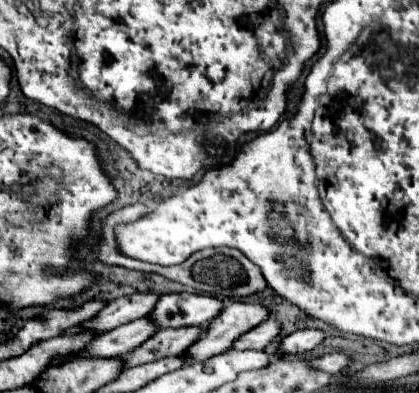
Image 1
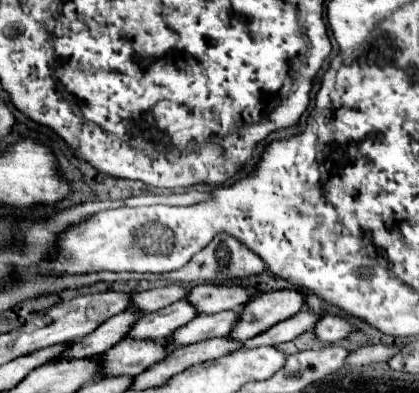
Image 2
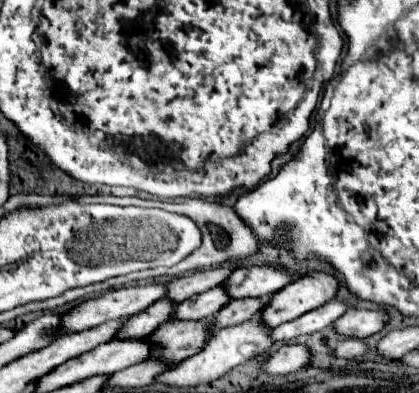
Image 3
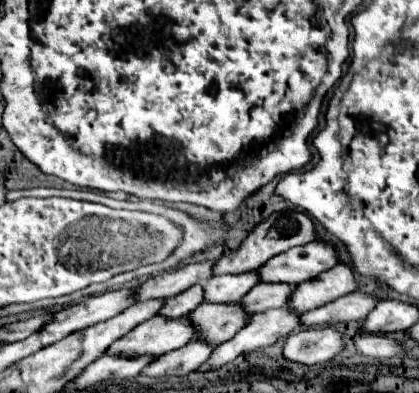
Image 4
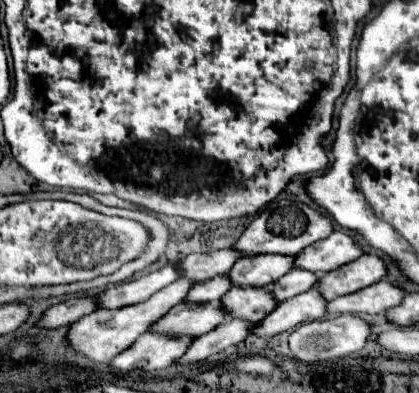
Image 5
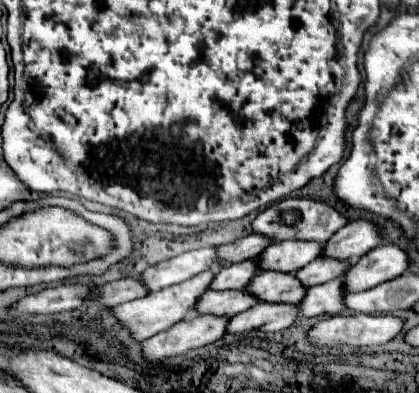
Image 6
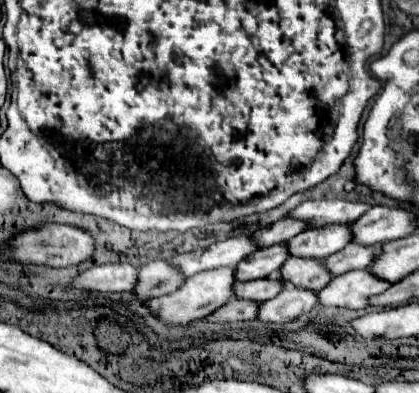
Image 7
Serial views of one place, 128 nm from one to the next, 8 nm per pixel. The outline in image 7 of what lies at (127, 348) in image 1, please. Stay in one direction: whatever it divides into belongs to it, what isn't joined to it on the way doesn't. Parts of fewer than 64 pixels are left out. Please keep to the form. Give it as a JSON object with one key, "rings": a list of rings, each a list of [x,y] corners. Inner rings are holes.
{"rings":[[[328,224],[328,228],[308,228],[288,242],[292,256],[324,258],[342,250],[352,240],[350,224]]]}

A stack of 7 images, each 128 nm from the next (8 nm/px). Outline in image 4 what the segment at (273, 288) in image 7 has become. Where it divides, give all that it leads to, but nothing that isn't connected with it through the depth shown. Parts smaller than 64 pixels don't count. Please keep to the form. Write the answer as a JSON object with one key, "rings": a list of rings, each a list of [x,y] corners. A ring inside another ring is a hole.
{"rings":[[[154,316],[154,318],[146,320],[144,324],[136,326],[124,338],[116,340],[108,348],[106,354],[162,356],[166,352],[182,348],[184,344],[188,344],[196,336],[198,336],[198,330],[188,320],[188,316],[186,318],[172,318],[172,320],[168,320],[164,316]]]}

